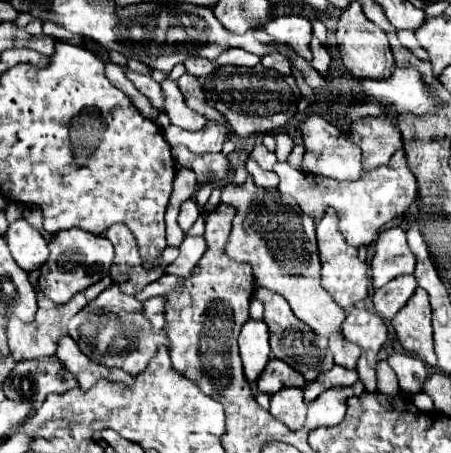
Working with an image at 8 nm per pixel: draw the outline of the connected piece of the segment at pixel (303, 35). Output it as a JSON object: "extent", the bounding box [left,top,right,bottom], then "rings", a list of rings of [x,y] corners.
{"extent":[265,16,311,60],"rings":[[[277,16],[269,24],[265,24],[265,32],[277,42],[287,44],[295,54],[311,60],[311,22],[303,16]]]}

